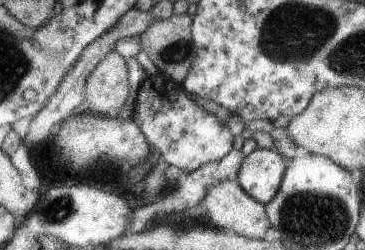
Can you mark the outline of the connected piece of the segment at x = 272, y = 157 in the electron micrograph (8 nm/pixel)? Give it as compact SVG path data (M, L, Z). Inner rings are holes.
M259 148L245 156L238 181L252 198L268 204L281 188L288 166L276 149Z

